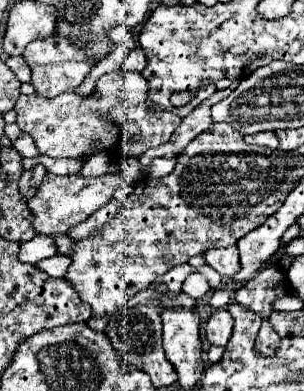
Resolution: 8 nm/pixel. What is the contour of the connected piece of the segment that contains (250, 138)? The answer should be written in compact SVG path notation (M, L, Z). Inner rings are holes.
M263 131L263 133L257 133L257 135L247 135L245 141L261 145L261 147L269 147L269 149L277 149L277 145L279 145L277 135L273 131Z

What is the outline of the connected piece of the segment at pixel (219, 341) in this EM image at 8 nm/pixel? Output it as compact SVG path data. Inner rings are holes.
M217 309L205 325L207 341L211 345L219 345L219 347L227 345L227 341L231 337L231 331L233 331L233 317L227 309Z

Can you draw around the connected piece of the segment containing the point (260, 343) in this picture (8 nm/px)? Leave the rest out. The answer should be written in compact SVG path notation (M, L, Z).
M263 321L261 331L257 335L257 343L255 343L255 351L261 353L263 357L271 357L279 347L279 335L273 331L273 327L269 325L269 321Z

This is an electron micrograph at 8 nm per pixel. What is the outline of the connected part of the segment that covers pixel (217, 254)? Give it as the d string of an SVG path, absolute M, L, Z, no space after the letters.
M225 247L225 249L209 249L205 253L207 265L211 265L217 273L233 277L235 273L239 273L239 253L237 247Z

